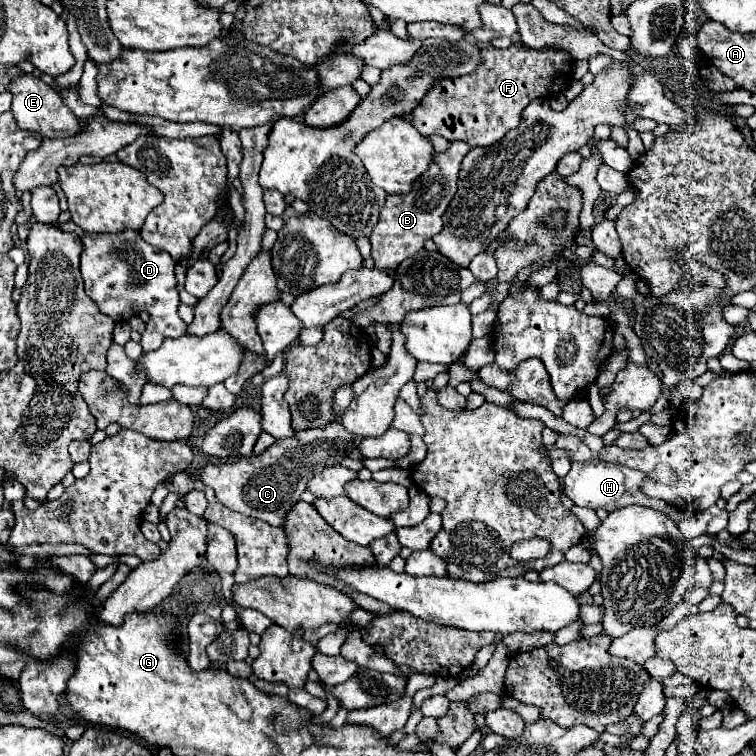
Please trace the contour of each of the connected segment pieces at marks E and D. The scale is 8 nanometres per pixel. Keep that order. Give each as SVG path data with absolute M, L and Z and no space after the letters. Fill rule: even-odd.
M23 74L11 82L9 92L13 94L11 112L23 130L39 132L43 138L67 138L81 132L81 120L63 104L63 98L49 84L41 82L31 74Z
M61 224L67 232L77 232L85 250L81 256L81 274L85 280L87 296L99 306L99 310L111 316L115 322L129 320L141 310L149 312L149 322L141 338L143 350L159 348L165 338L179 338L187 332L187 324L179 318L179 290L175 278L177 262L169 252L157 250L147 244L139 232L125 230L119 234L91 234L77 224Z

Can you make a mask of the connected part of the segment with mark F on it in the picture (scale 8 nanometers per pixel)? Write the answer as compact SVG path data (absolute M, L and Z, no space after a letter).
M509 46L505 50L481 50L481 62L467 76L439 80L413 110L415 128L423 136L439 134L445 140L463 140L471 148L491 146L521 122L523 108L537 98L561 94L573 78L573 60L565 50L527 50Z

